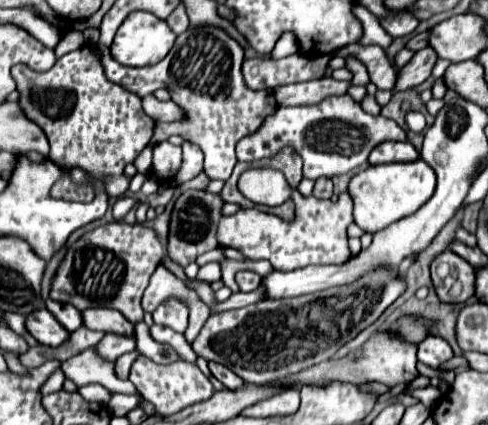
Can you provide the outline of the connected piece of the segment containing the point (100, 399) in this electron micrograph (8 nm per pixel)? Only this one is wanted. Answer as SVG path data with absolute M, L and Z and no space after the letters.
M86 385L86 387L80 387L78 389L80 391L80 395L86 399L86 401L96 401L96 403L108 403L110 401L110 397L112 397L112 393L108 391L108 389L104 389L102 385Z

